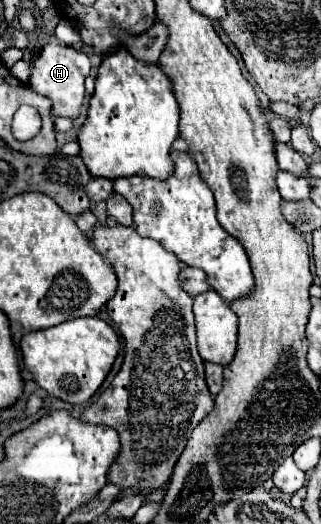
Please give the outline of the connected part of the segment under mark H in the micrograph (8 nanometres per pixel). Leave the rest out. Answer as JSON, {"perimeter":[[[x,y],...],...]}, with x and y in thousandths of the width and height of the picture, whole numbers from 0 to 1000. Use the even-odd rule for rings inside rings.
{"perimeter":[[[146,82],[103,124],[97,170],[109,170],[128,181],[146,181],[165,193],[171,212],[196,212],[190,219],[234,227],[246,223],[246,208],[259,197],[259,181],[265,181],[259,155],[271,143],[277,143],[277,109],[265,101],[184,82]]]}

